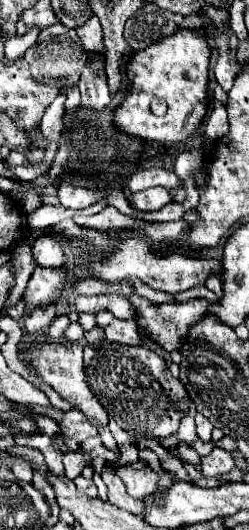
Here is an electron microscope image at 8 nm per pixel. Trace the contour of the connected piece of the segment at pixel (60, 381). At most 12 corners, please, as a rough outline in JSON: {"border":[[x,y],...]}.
{"border":[[36,344],[24,354],[38,376],[92,426],[108,424],[88,386],[82,346]]}

